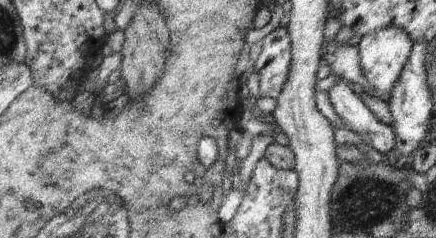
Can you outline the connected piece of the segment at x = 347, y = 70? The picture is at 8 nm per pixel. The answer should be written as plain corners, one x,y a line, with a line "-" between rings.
332,39
325,44
325,53
323,54
322,63
328,64
331,68
331,74
346,78
348,82
360,84
364,93
371,97
378,97
377,92
372,85
367,83
361,69
361,60
359,50
355,41
339,43

